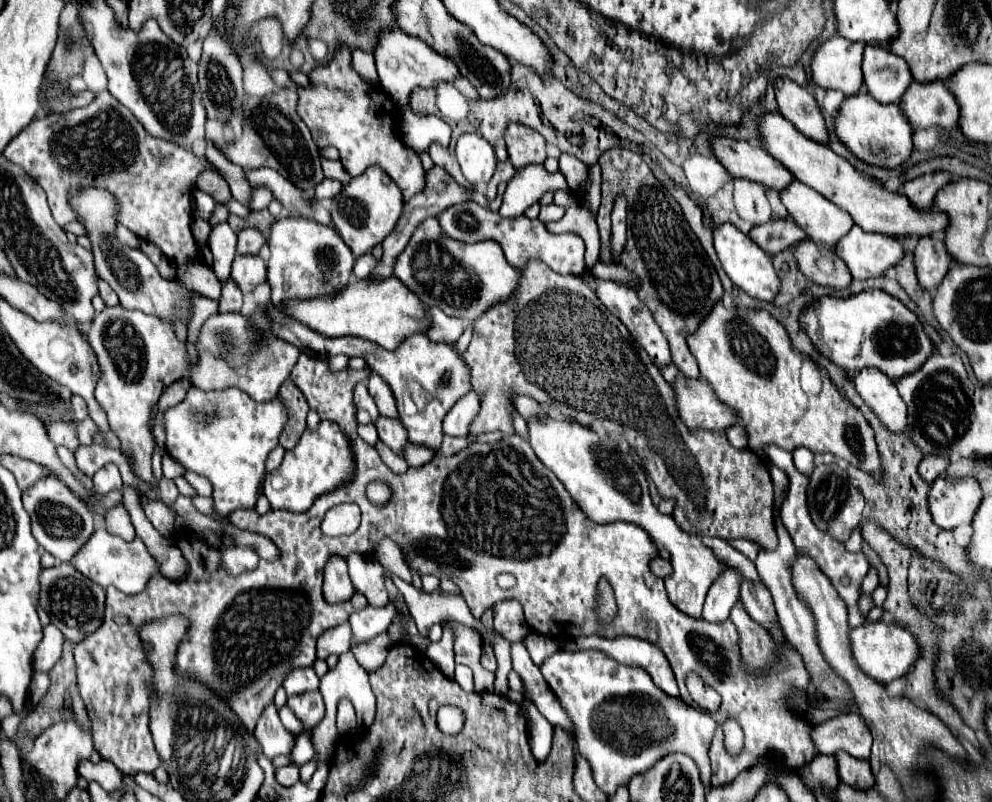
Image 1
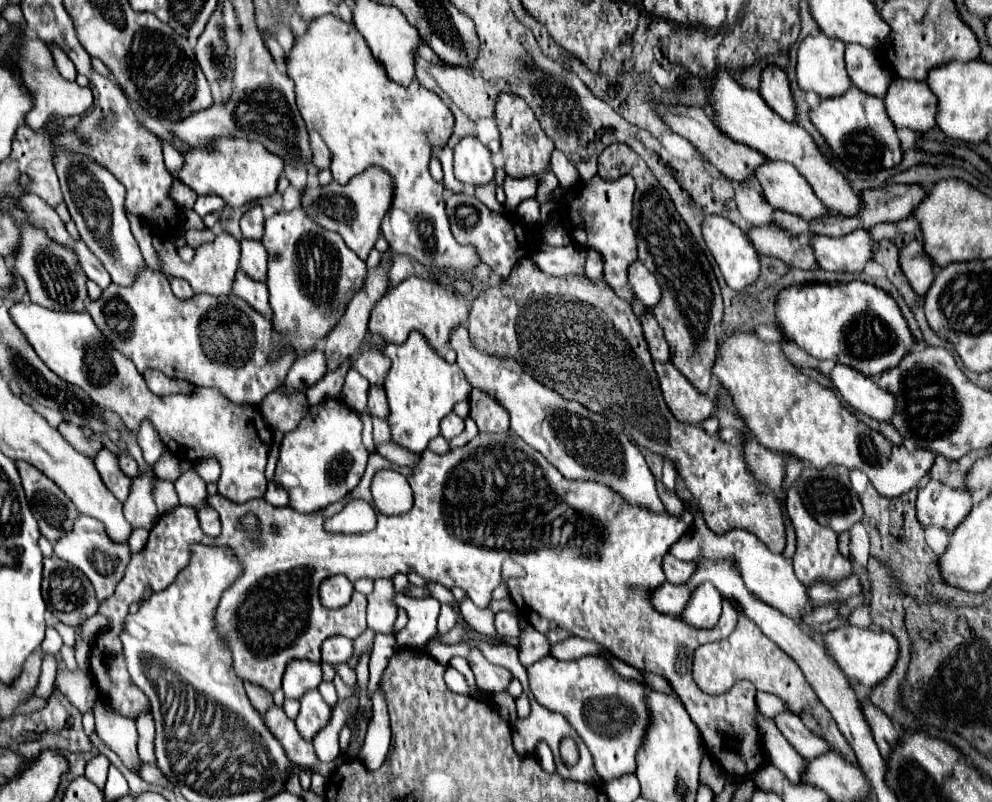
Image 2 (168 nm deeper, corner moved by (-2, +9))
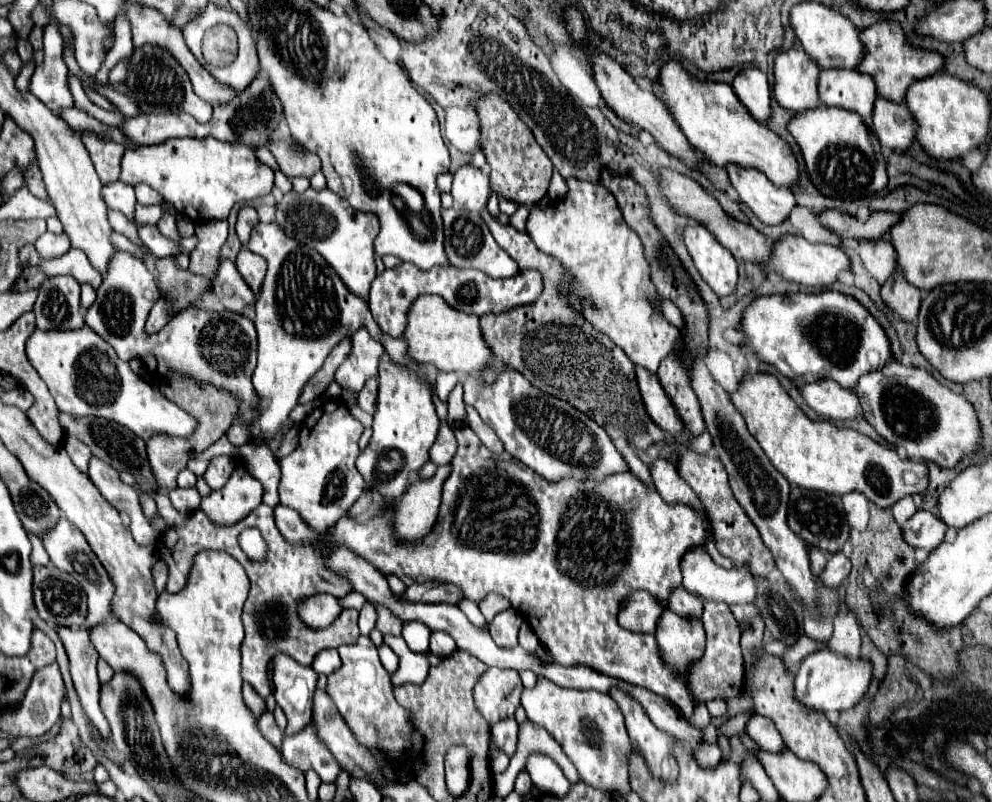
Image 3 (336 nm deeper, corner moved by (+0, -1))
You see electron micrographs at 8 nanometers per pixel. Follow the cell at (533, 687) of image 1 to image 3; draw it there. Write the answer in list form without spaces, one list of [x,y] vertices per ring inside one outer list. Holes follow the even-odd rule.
[[[384,635],[383,644],[391,646],[391,648],[395,650],[395,654],[401,658],[399,670],[391,676],[393,686],[397,686],[397,684],[405,684],[405,682],[419,684],[419,682],[423,682],[423,680],[427,678],[429,662],[427,662],[427,656],[425,656],[425,654],[411,652],[401,636]]]

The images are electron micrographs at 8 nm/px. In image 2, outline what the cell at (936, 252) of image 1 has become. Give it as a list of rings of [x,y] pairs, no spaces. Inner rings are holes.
[[[919,240],[909,242],[899,256],[899,264],[903,274],[907,276],[911,288],[919,294],[925,296],[927,288],[931,286],[931,280],[935,276],[935,264],[931,264],[931,260],[927,260],[927,254],[921,248]]]

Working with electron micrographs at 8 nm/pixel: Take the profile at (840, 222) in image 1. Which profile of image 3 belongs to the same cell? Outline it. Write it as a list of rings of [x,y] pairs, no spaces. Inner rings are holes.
[[[729,164],[725,170],[741,202],[745,202],[763,224],[781,224],[789,216],[789,210],[795,208],[793,192],[787,186],[773,186],[759,170],[739,164]]]

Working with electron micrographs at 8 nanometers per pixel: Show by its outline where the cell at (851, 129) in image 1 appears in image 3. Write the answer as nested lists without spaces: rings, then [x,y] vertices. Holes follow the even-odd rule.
[[[813,108],[795,114],[787,124],[789,134],[801,148],[805,172],[813,186],[827,198],[857,200],[871,196],[887,186],[885,160],[881,156],[879,140],[863,124],[863,120],[841,108]]]

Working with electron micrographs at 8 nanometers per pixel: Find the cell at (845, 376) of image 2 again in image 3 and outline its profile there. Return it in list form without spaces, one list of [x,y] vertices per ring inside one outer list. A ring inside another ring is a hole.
[[[833,380],[821,382],[795,382],[807,406],[821,418],[827,420],[845,420],[861,416],[861,406],[853,390],[837,386]]]

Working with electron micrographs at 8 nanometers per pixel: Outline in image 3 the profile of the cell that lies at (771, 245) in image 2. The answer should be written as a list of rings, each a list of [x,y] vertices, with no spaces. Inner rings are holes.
[[[659,168],[659,184],[661,184],[661,192],[663,192],[665,200],[669,202],[669,206],[677,214],[681,214],[685,218],[691,218],[691,220],[703,224],[705,228],[709,228],[711,234],[721,242],[721,246],[725,246],[735,258],[755,262],[755,264],[769,258],[771,240],[765,238],[761,232],[757,232],[753,226],[743,224],[743,222],[739,222],[735,218],[729,218],[723,212],[723,208],[719,206],[719,202],[707,190],[703,190],[693,178],[683,176],[683,174],[679,174],[675,170],[669,170],[669,168]]]

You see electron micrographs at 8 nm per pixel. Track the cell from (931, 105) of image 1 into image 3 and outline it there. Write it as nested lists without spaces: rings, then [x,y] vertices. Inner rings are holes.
[[[879,98],[875,102],[871,130],[879,138],[881,148],[905,152],[915,142],[917,124],[905,104],[895,104]]]

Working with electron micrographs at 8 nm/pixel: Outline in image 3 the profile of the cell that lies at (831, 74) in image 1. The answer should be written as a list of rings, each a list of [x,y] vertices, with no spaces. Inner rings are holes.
[[[789,48],[775,56],[773,96],[777,104],[791,112],[805,112],[819,104],[819,68],[801,48]]]

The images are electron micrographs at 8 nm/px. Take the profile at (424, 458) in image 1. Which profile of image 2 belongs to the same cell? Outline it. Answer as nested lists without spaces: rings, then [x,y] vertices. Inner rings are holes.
[[[386,443],[383,446],[377,446],[377,450],[381,452],[381,456],[399,466],[407,466],[407,464],[415,464],[415,460],[419,460],[421,454],[413,454],[407,452],[407,448],[396,445],[395,443]]]

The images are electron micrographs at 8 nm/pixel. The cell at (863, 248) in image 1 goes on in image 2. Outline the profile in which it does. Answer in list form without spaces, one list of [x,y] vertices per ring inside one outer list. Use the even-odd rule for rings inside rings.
[[[855,230],[839,238],[813,236],[811,244],[815,248],[819,268],[833,272],[863,272],[877,242],[869,230]]]

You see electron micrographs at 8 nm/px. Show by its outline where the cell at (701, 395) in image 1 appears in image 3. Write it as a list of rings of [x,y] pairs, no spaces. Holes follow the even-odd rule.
[[[635,366],[635,374],[637,374],[637,386],[641,392],[641,398],[645,402],[645,410],[649,410],[649,418],[653,418],[653,422],[657,422],[657,426],[661,426],[661,430],[669,434],[683,432],[683,424],[673,404],[669,402],[667,394],[663,392],[657,376],[649,374],[649,370],[641,366]]]

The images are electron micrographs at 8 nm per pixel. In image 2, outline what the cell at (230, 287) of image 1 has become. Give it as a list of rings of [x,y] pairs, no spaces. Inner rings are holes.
[[[219,232],[217,238],[211,244],[203,244],[197,248],[195,258],[187,264],[183,262],[177,252],[175,246],[165,240],[165,238],[153,238],[153,248],[157,250],[161,262],[163,262],[163,270],[167,276],[171,278],[183,278],[191,284],[191,288],[195,290],[195,294],[209,294],[209,296],[227,296],[231,294],[231,284],[235,282],[235,272],[239,270],[239,242],[227,234],[227,232]]]

